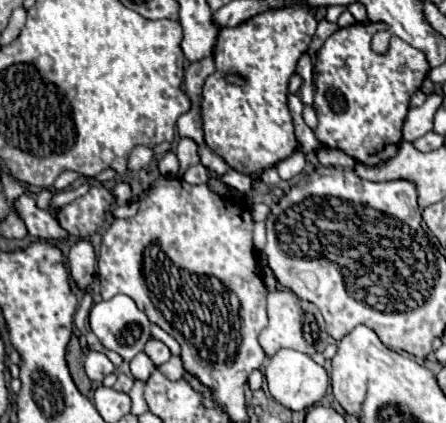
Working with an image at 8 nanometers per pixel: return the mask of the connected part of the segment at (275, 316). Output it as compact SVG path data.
M279 288L279 290L273 290L267 294L267 316L269 316L269 324L261 330L259 334L259 344L263 346L265 354L267 356L273 356L279 348L293 348L297 352L305 352L305 354L315 354L317 348L315 346L325 346L327 342L317 342L317 344L311 344L303 338L303 306L307 306L309 302L303 302L295 292L287 290L287 288Z

